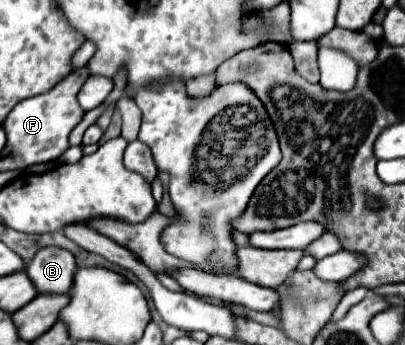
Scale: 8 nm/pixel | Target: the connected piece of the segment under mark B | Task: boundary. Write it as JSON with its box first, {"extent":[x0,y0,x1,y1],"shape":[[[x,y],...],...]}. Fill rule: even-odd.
{"extent":[25,247,75,295],"shape":[[[45,247],[37,251],[25,273],[39,295],[67,293],[69,285],[73,283],[75,257],[67,249]]]}

